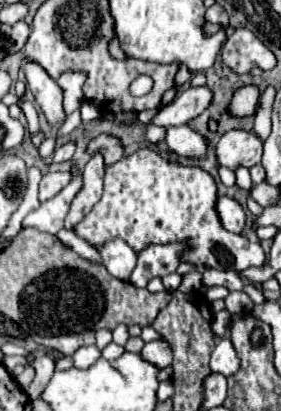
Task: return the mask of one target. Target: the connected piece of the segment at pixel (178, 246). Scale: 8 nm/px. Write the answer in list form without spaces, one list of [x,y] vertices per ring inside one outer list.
[[[168,242],[168,244],[150,244],[138,252],[138,262],[130,274],[130,284],[146,288],[146,284],[156,276],[168,276],[176,272],[182,258],[180,254],[190,250],[186,242]]]

